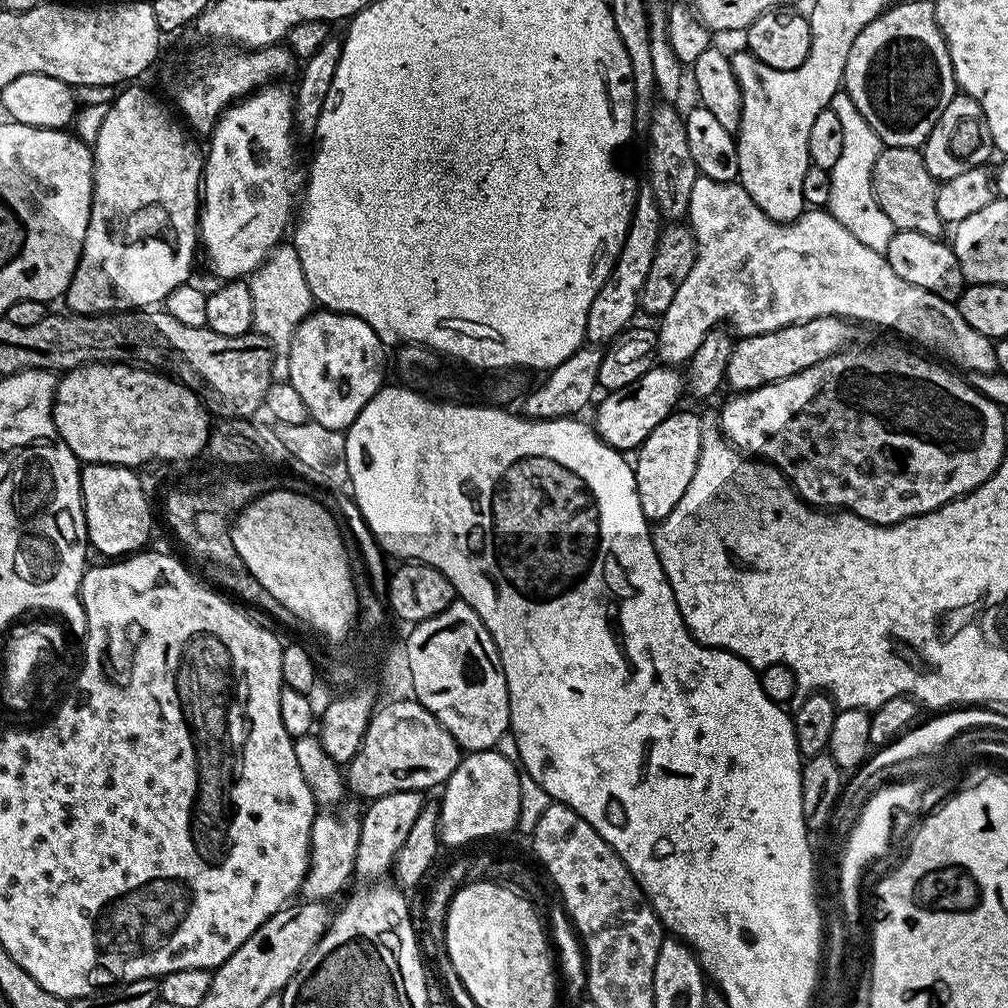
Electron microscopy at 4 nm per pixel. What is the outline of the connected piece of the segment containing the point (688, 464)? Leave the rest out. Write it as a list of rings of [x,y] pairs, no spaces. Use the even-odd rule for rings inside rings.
[[[677,410],[672,412],[641,442],[635,449],[634,471],[638,502],[642,506],[642,514],[649,522],[659,522],[678,506],[682,494],[690,486],[690,478],[694,478],[694,470],[698,470],[698,458],[702,450],[702,426],[705,421],[692,412]]]

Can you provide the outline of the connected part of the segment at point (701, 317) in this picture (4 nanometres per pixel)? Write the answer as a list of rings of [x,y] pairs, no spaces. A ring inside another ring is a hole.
[[[697,175],[694,190],[690,190],[686,220],[696,239],[696,257],[690,274],[686,274],[686,282],[682,282],[678,294],[674,294],[674,302],[666,306],[658,320],[658,356],[665,365],[687,365],[698,346],[702,346],[706,334],[717,326],[729,324],[745,337],[773,332],[799,320],[842,316],[853,322],[865,320],[880,328],[893,328],[908,340],[929,344],[952,356],[951,363],[957,369],[966,368],[969,373],[997,371],[993,341],[971,328],[953,301],[922,290],[922,286],[914,286],[906,282],[906,278],[898,278],[885,253],[864,246],[827,210],[808,210],[791,222],[772,220],[739,182],[727,184]]]

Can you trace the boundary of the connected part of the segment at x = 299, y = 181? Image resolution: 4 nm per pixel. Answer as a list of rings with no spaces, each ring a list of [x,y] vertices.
[[[273,82],[257,88],[251,96],[237,100],[221,114],[210,133],[212,141],[209,142],[208,152],[206,148],[204,156],[199,243],[202,245],[203,255],[204,252],[208,255],[208,264],[212,267],[213,274],[221,276],[219,279],[224,282],[251,277],[271,256],[272,249],[285,239],[293,223],[294,209],[306,180],[305,173],[302,168],[300,172],[300,164],[296,161],[296,144],[292,141],[294,96],[289,89],[287,92],[286,89],[279,88],[280,86]]]

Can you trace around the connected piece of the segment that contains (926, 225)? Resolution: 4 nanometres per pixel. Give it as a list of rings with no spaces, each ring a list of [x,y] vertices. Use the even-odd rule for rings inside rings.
[[[884,146],[874,163],[873,190],[877,201],[896,230],[921,232],[927,236],[943,237],[946,225],[938,214],[936,191],[938,182],[928,173],[920,148],[890,148]]]

